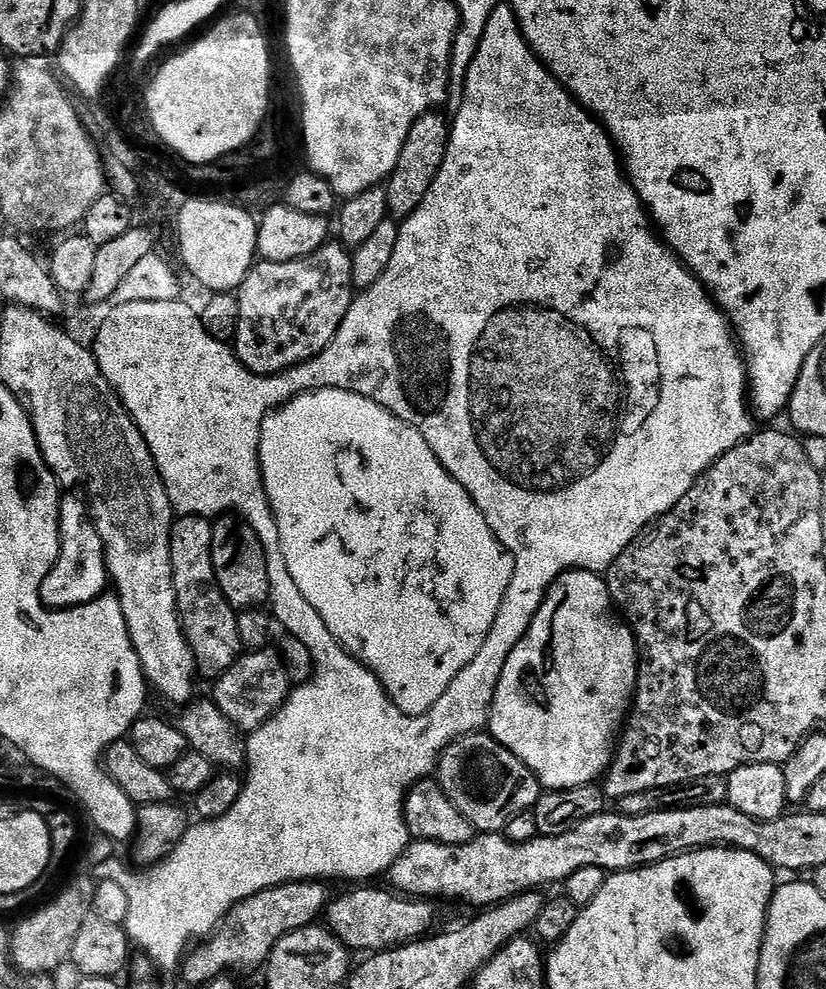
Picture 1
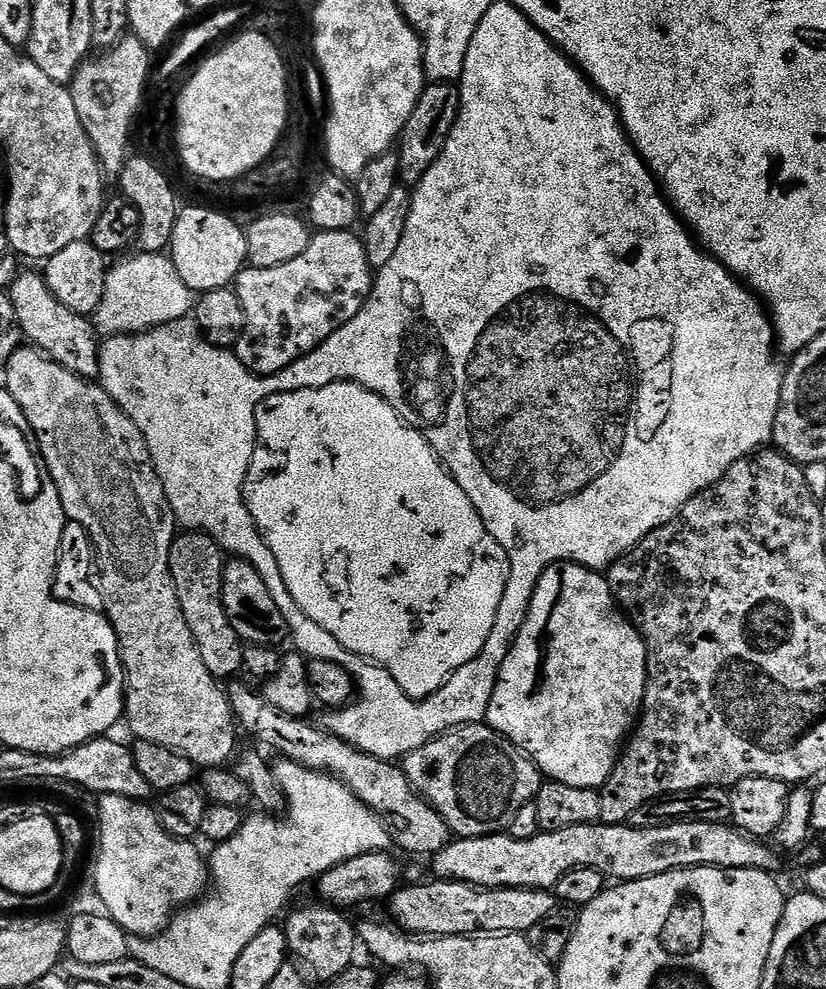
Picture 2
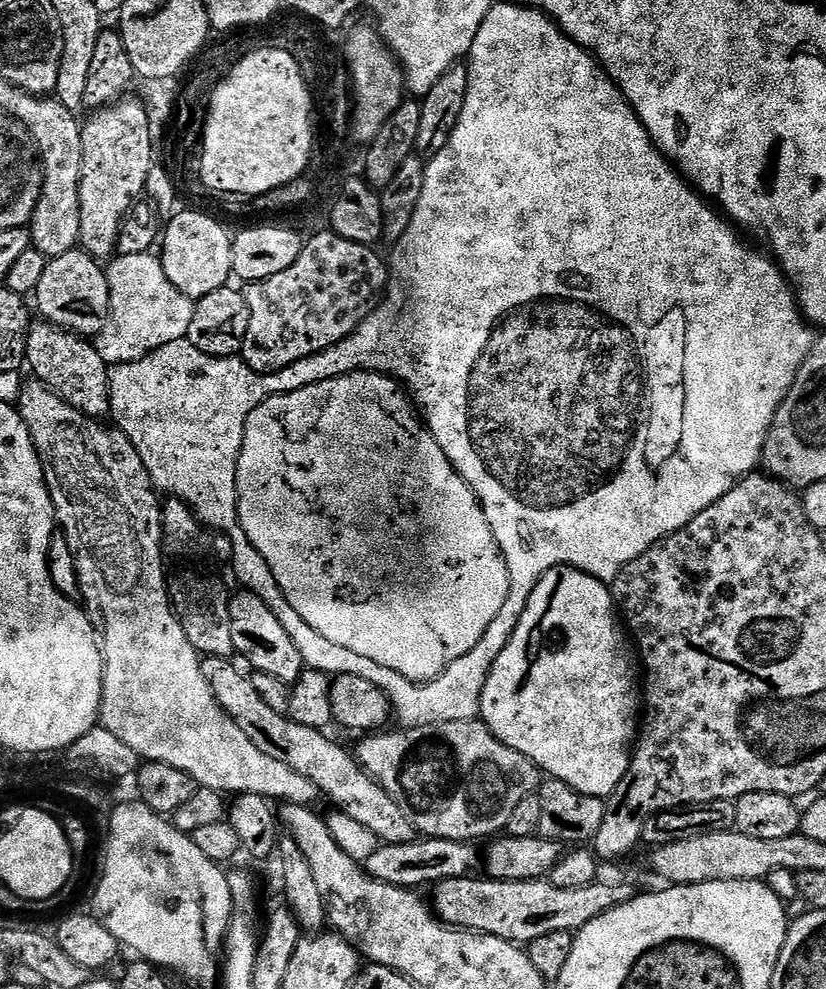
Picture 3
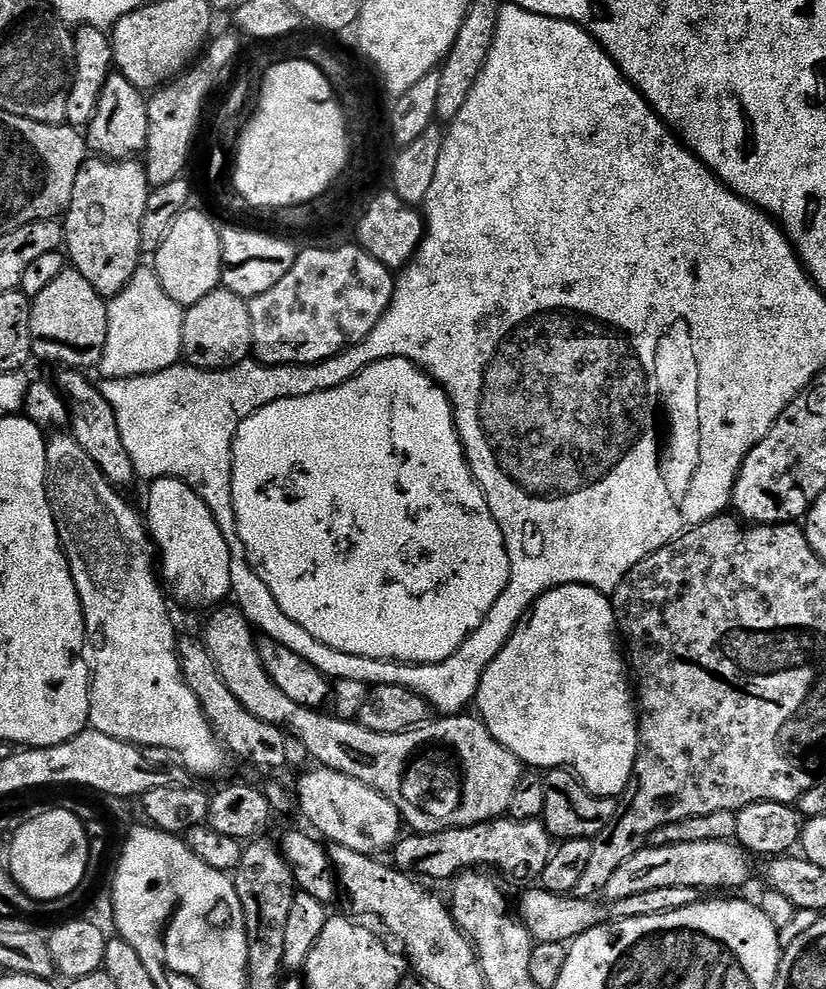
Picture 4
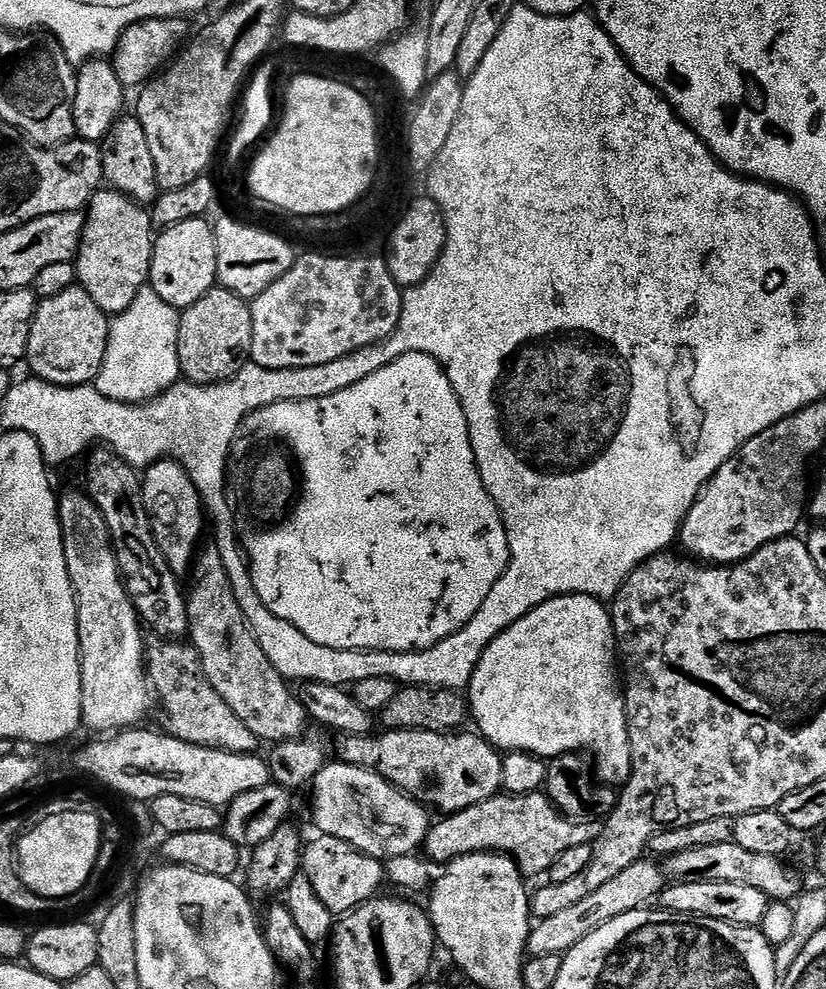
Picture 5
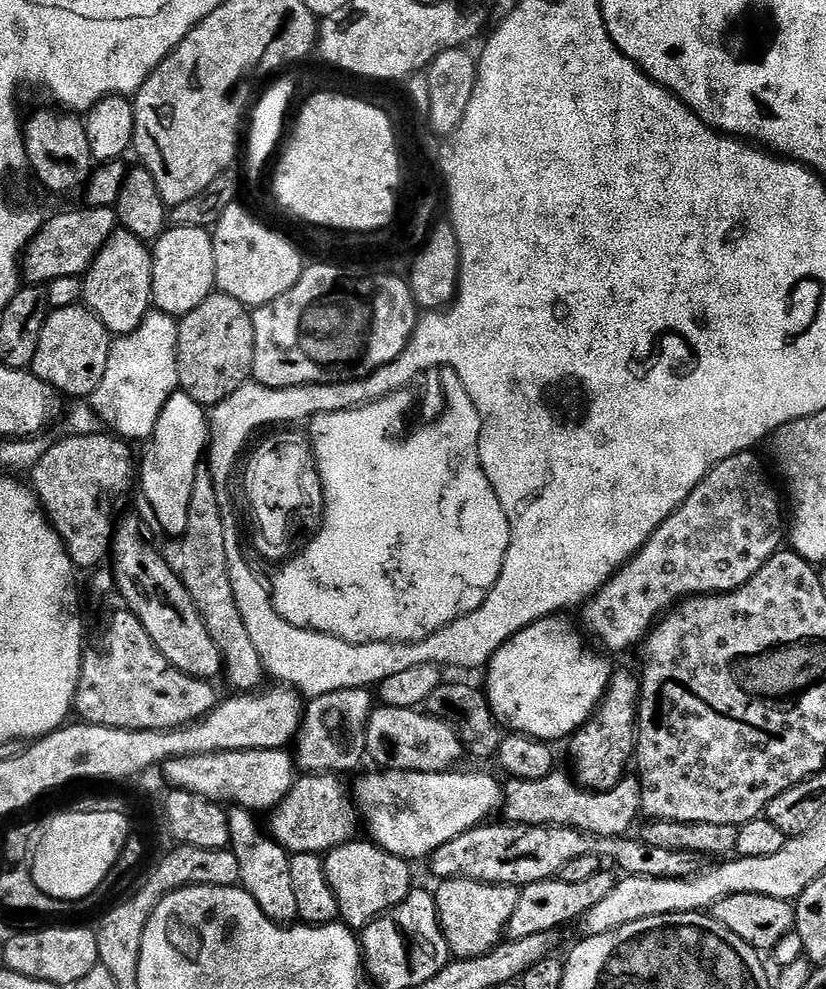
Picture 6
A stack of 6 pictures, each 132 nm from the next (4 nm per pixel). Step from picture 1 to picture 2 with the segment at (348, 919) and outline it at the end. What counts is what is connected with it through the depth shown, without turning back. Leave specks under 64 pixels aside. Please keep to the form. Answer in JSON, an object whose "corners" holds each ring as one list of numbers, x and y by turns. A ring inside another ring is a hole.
{"corners":[[429,879,429,884,401,886,387,901,391,923,399,931,417,938,467,936,518,932,527,934,547,916,557,911,558,901,551,891,538,888,475,888,457,880]]}

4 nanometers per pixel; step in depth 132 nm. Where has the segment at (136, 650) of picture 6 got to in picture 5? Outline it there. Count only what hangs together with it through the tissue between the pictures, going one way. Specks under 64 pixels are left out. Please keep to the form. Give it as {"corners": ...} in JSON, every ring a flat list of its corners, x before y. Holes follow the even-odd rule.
{"corners":[[152,638,146,644,146,671,148,679,154,689,155,695,164,703,164,724,167,735,178,738,182,742,190,742,194,746,206,746,214,750,226,750,234,754,246,754,256,752,258,741,255,734,246,730,246,722,222,702,222,694,210,686,210,682,204,676,204,667,200,661,200,655,188,642,177,642,172,638]]}

